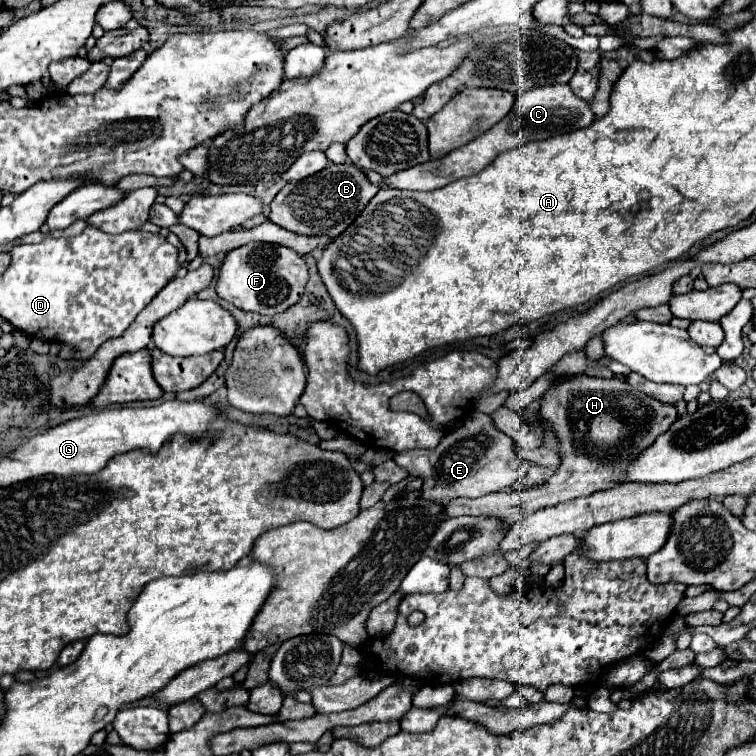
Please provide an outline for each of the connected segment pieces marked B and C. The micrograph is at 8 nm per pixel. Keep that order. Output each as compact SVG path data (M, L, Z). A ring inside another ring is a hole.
M350 162L330 164L328 168L320 170L320 174L286 184L270 204L270 220L296 234L334 238L356 220L356 216L378 192L380 188L372 184L358 166Z
M550 84L536 90L528 90L518 96L514 110L508 116L504 116L500 124L496 124L492 130L480 134L476 140L468 142L462 148L452 150L440 160L428 160L420 166L412 166L408 170L402 170L386 178L386 184L390 188L404 188L404 190L436 190L454 180L478 174L480 170L484 170L484 166L492 164L496 156L502 152L514 150L516 146L522 146L526 142L536 142L536 140L552 138L556 134L588 128L590 122L594 122L594 118L596 116L592 114L588 102L584 102L582 98L576 98L576 94L572 94L572 88L568 84Z

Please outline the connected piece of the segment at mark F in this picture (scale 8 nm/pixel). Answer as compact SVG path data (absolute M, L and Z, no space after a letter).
M246 244L228 252L218 272L216 292L240 310L274 316L292 308L304 296L306 282L308 266L294 250L276 244Z

